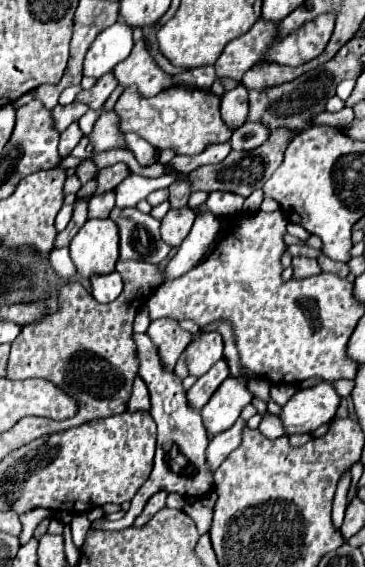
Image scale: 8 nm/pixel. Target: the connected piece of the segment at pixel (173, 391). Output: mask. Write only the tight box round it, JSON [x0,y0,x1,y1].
[92,334,214,530]

